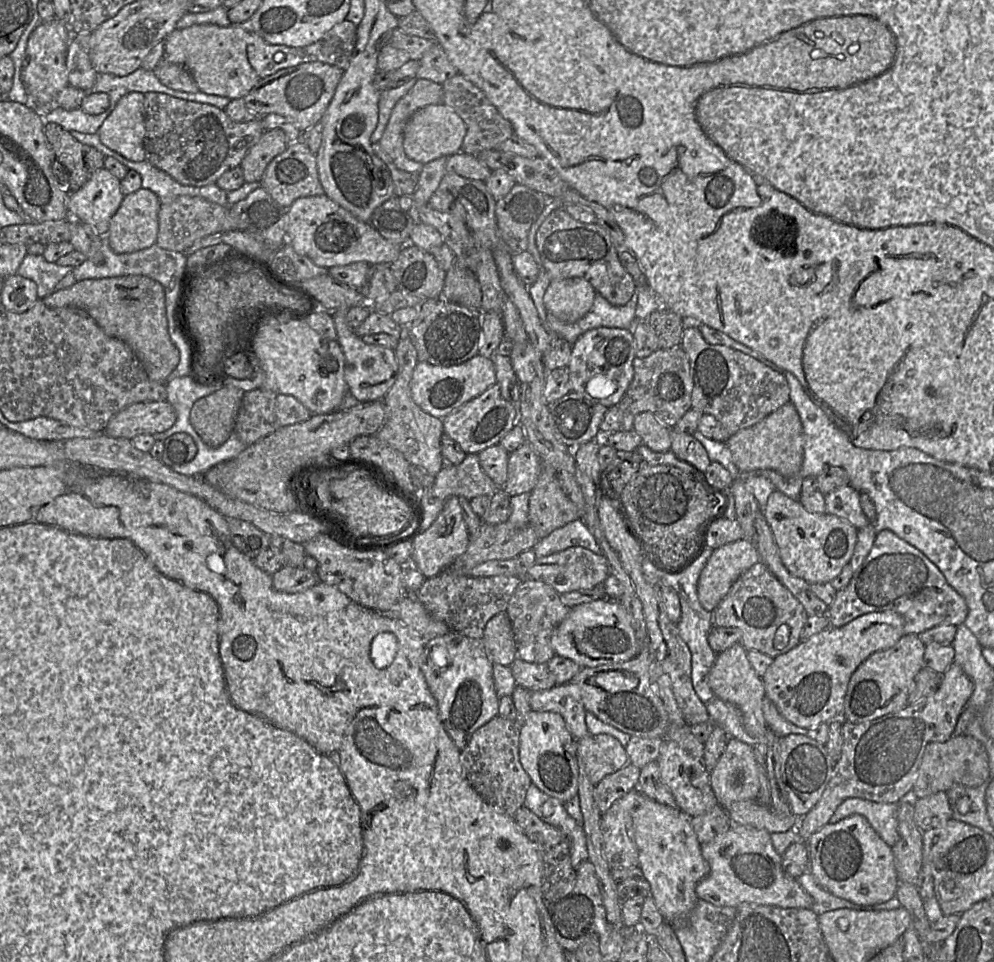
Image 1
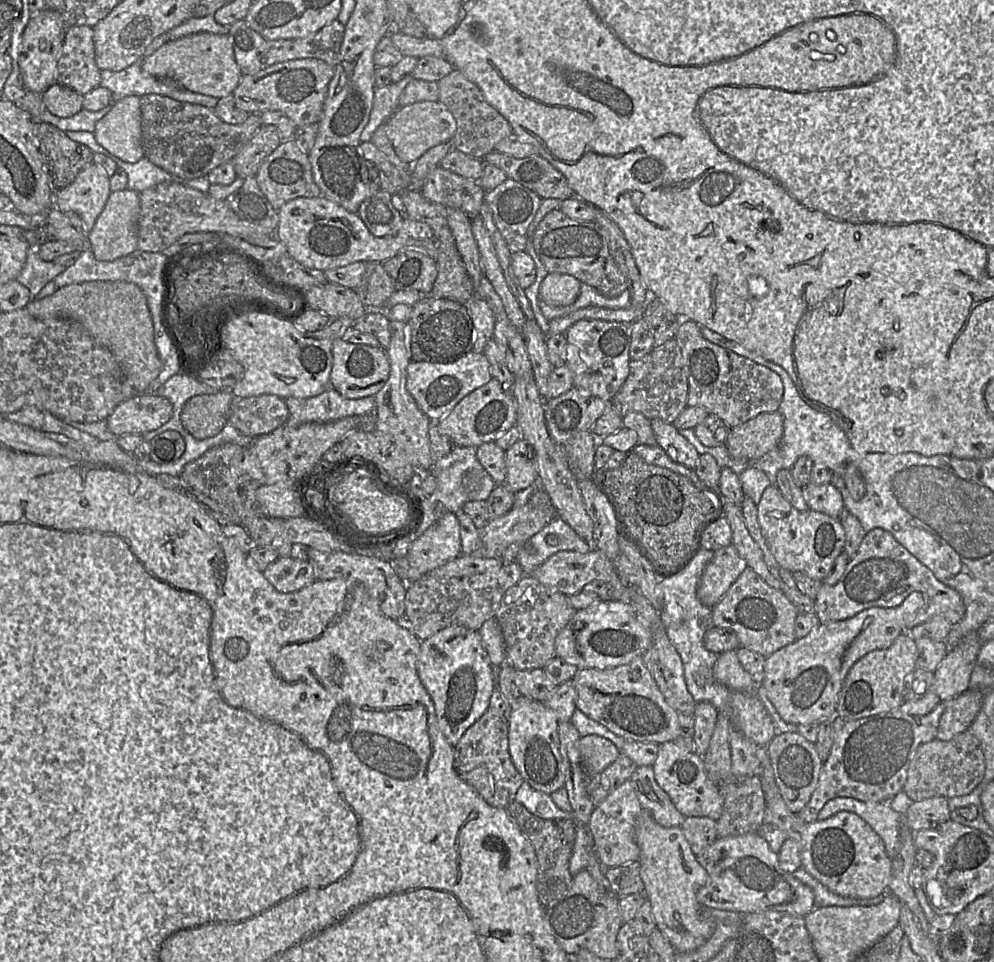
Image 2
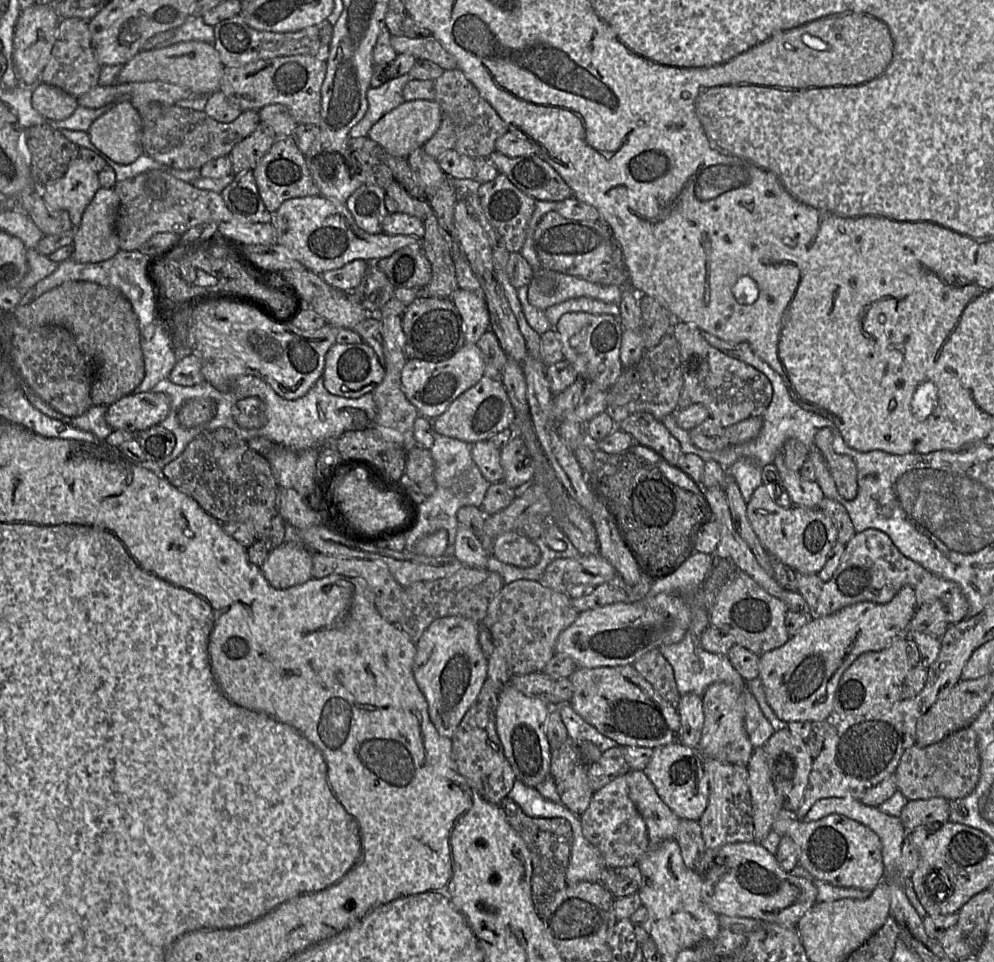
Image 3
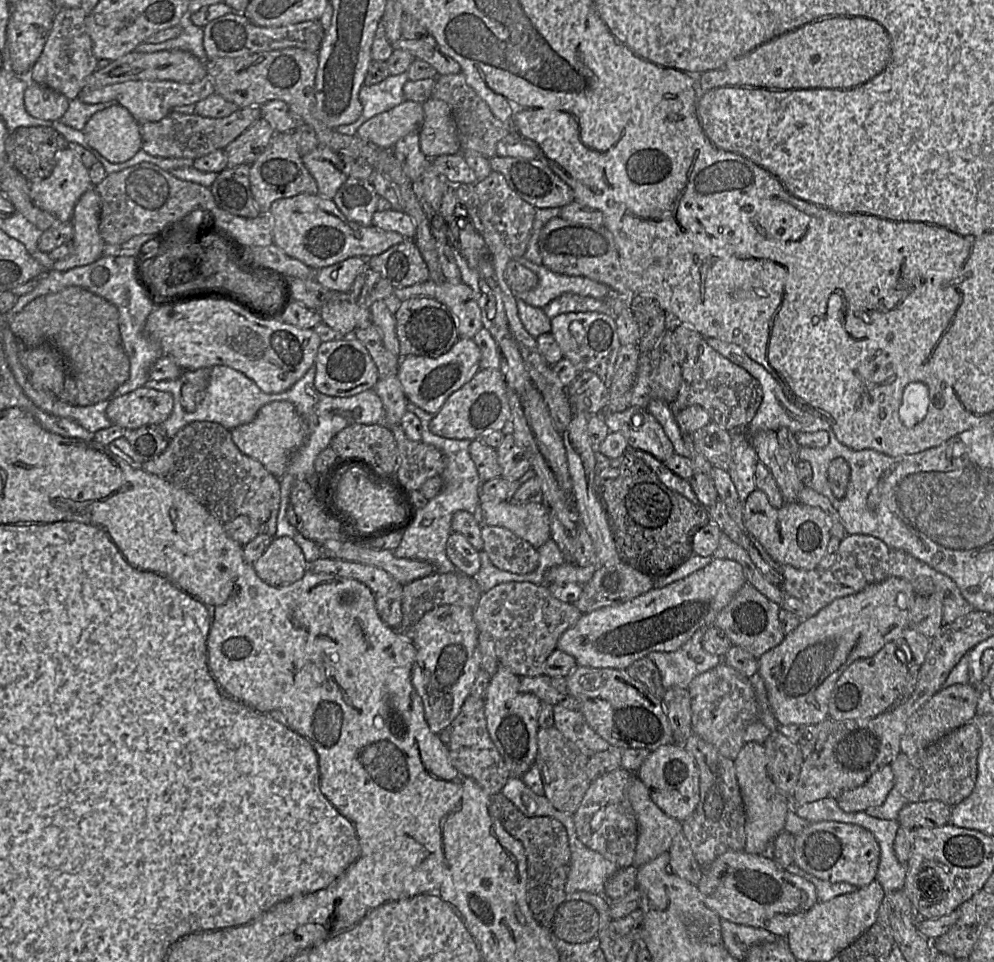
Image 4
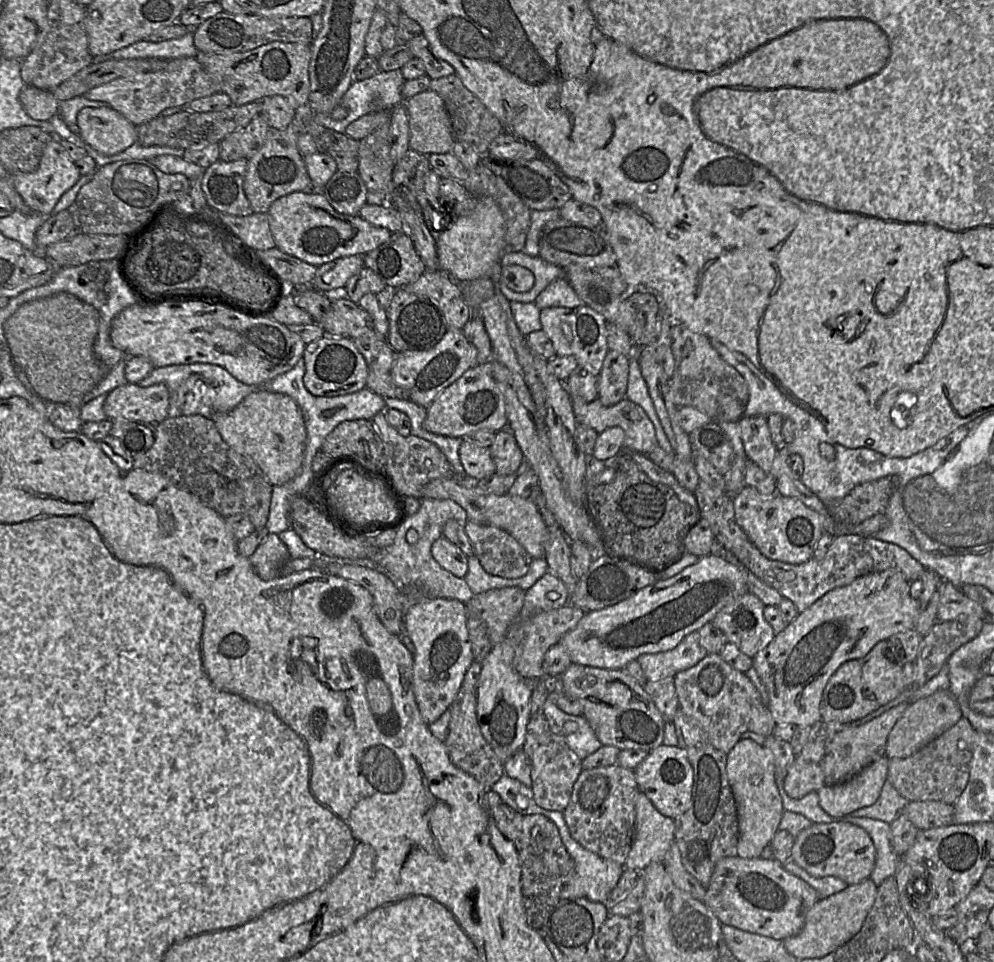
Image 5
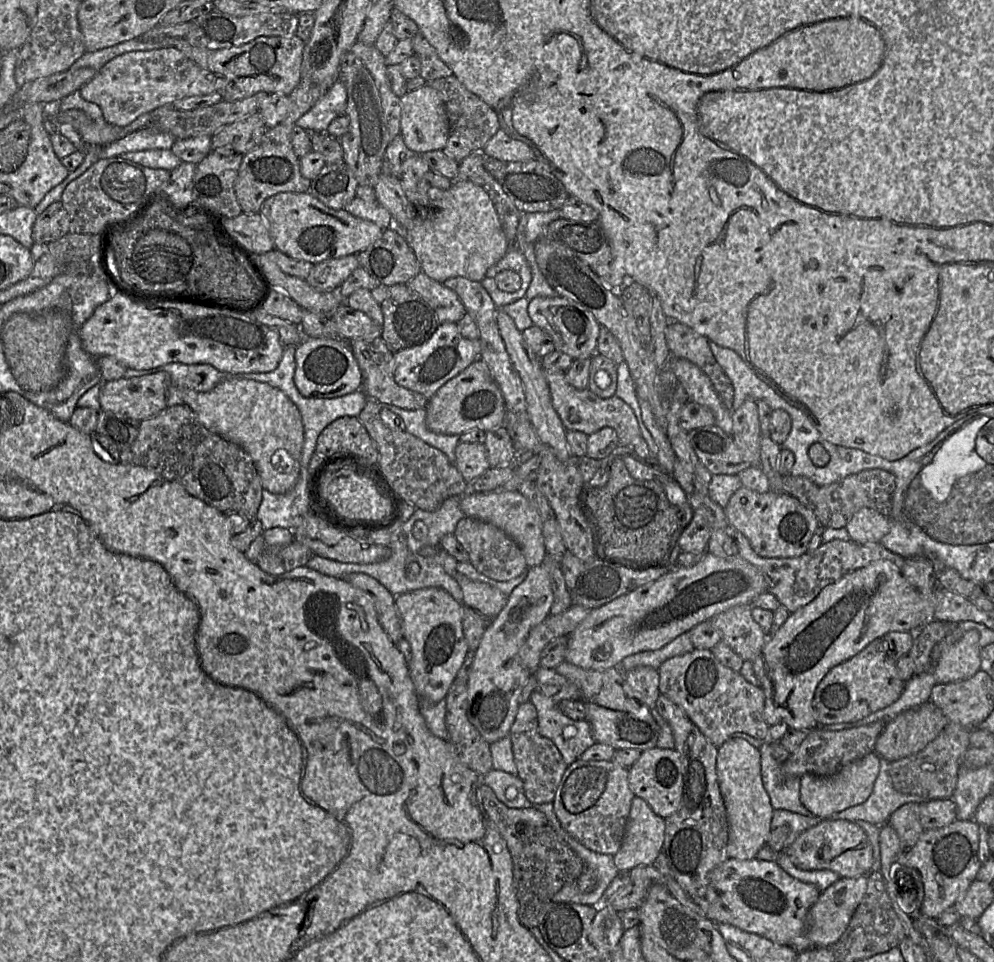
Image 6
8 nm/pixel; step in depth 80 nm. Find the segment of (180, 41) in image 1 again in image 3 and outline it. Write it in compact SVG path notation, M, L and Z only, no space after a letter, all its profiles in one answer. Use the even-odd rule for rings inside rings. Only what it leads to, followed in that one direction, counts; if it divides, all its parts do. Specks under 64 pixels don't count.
M201 41L180 42L150 51L142 49L122 66L116 84L161 81L186 87L195 95L208 96L219 91L224 68L213 44Z

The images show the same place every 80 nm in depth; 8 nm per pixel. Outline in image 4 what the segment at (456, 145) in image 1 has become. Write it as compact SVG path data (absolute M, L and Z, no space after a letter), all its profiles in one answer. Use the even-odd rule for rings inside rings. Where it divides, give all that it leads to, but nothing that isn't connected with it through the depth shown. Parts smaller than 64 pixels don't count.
M405 100L364 122L356 135L383 149L393 149L406 135L418 132L424 119L422 103Z

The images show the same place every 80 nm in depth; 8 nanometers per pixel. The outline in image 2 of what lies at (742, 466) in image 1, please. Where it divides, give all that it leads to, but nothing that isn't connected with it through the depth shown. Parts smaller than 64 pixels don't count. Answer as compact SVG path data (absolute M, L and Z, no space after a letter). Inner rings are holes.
M778 411L760 413L730 428L726 447L737 460L755 460L773 451L783 436L783 415Z

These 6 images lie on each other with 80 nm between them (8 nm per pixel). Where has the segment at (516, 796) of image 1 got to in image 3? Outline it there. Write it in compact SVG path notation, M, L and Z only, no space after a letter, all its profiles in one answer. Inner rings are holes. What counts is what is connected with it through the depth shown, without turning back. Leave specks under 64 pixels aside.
M479 701L474 703L451 737L451 751L456 770L482 798L489 803L499 805L504 798L508 797L517 779L504 755L503 746L497 734L495 709Z

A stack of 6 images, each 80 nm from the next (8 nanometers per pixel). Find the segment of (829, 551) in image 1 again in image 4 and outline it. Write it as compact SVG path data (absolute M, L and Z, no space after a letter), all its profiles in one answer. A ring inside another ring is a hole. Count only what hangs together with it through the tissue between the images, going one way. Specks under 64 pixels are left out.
M759 489L752 491L743 503L743 522L747 530L763 546L774 561L803 570L817 568L831 538L828 517L821 509L799 501L787 501L782 507L776 508L770 504L767 495Z

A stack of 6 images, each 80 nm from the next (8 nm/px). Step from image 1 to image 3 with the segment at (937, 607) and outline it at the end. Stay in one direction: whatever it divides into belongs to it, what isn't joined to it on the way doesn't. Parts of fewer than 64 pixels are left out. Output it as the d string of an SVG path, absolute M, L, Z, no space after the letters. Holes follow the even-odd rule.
M877 529L858 532L845 544L839 566L828 581L823 581L817 574L796 573L796 576L797 592L805 599L811 618L824 617L859 602L886 604L904 586L914 589L917 607L941 601L950 624L956 624L968 616L968 602L957 583L934 575L903 555L890 537Z

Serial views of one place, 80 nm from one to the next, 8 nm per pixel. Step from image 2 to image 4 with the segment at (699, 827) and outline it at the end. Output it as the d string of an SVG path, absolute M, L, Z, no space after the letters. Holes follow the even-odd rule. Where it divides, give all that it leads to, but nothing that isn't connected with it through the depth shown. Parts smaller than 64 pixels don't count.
M679 831L673 838L668 853L672 873L697 886L701 879L701 867L697 863L689 841L682 831Z

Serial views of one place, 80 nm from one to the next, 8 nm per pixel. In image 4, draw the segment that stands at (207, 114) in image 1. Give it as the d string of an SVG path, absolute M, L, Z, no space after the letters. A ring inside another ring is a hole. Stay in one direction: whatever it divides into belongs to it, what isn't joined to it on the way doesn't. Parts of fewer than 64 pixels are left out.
M260 106L238 108L225 118L209 118L196 113L181 114L171 111L160 121L139 123L141 149L152 156L194 160L216 150L224 150L260 117Z

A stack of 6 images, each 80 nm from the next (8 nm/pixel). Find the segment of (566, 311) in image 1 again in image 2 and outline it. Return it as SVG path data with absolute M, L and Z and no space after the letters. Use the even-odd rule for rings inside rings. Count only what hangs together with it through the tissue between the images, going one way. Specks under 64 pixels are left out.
M548 273L539 288L539 299L550 306L568 306L577 300L582 282L568 274Z

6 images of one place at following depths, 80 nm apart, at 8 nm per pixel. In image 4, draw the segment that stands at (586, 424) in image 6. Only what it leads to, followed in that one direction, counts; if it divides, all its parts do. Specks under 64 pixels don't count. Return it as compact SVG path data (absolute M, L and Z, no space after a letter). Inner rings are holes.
M631 406L622 412L601 415L610 432L619 432L626 438L629 449L646 451L663 462L674 455L671 440L646 408Z

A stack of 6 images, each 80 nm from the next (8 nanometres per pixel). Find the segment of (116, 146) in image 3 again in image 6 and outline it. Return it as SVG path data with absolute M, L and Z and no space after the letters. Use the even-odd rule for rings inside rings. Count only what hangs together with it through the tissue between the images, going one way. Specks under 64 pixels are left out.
M78 109L61 111L58 114L58 122L69 123L81 135L87 146L104 147L123 138L122 127L114 126L106 121L96 122L85 112Z

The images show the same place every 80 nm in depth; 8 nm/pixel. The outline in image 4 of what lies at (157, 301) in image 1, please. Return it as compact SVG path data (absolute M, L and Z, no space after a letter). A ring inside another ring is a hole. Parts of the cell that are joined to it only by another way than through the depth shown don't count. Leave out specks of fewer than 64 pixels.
M71 286L36 299L16 312L8 327L27 346L51 342L62 352L70 373L65 399L60 399L66 403L86 406L109 400L130 376L130 361L121 345L118 310L82 287Z

